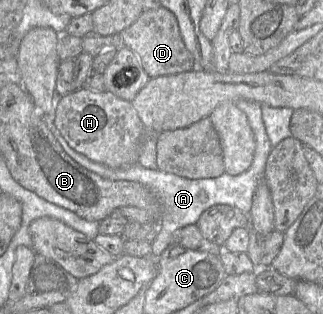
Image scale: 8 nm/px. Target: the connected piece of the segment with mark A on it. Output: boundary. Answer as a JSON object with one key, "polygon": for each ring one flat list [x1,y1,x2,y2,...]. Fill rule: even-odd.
{"polygon":[[244,99,237,100,236,104,238,108,245,113,255,138,253,162,246,171,236,176,223,173,217,178,188,179,156,169,156,135,158,133,149,132,147,130,145,130,144,137,139,144,138,162,134,165,117,169,94,162,85,155,75,151,69,146,66,140,59,135,55,126,51,126,51,131,61,144,62,148,64,148,68,154,85,169,101,176,102,178,113,181,126,180,138,182,156,195,162,204,162,214,160,220,154,222,154,224,156,224,157,236,151,244,151,257,157,259,168,245,171,244,173,235,178,229,196,224,200,215,211,206,225,204,236,207,245,214,249,214,255,191,259,183,263,181,266,161,273,147,266,134,262,120,261,105,255,101]]}

